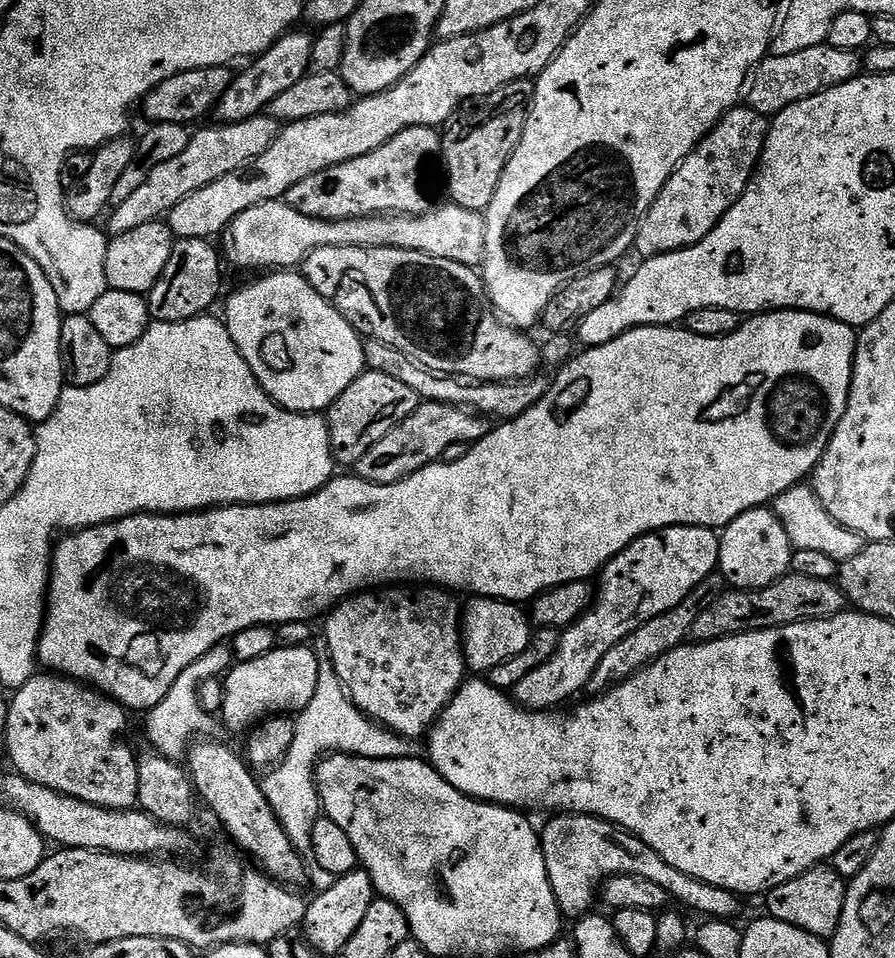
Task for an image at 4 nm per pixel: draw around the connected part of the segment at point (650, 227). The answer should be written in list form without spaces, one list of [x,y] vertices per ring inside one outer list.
[[[737,106],[731,108],[724,117],[714,125],[711,130],[704,135],[702,142],[694,149],[688,157],[684,159],[674,170],[672,177],[662,186],[658,198],[650,206],[650,210],[642,218],[638,226],[636,235],[635,251],[641,252],[641,257],[661,256],[677,252],[683,248],[693,248],[742,198],[746,186],[752,180],[756,172],[756,165],[760,163],[760,155],[764,149],[764,139],[768,136],[769,117],[755,112],[753,108],[747,106]]]

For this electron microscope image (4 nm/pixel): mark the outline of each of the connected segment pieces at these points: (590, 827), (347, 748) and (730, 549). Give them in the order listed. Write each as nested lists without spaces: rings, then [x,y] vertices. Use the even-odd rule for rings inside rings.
[[[556,814],[551,818],[553,820],[540,832],[540,845],[546,858],[546,874],[550,878],[554,898],[565,917],[579,918],[585,915],[595,900],[597,903],[598,889],[609,876],[641,876],[650,882],[658,882],[658,886],[662,886],[662,890],[666,890],[675,903],[677,900],[701,912],[704,918],[731,921],[736,918],[732,916],[739,914],[742,900],[735,892],[710,886],[698,878],[682,874],[682,870],[674,870],[674,866],[654,854],[646,842],[615,824],[596,816],[579,814]]]
[[[316,648],[318,662],[318,690],[314,690],[314,698],[310,698],[310,706],[306,706],[302,714],[295,717],[296,729],[294,742],[286,754],[286,758],[263,777],[262,787],[266,794],[266,802],[274,810],[278,822],[282,822],[282,830],[301,856],[312,856],[312,831],[317,820],[321,819],[322,809],[320,796],[316,793],[316,765],[329,754],[345,756],[361,756],[375,760],[390,758],[406,758],[413,755],[413,741],[406,736],[397,736],[395,732],[377,724],[375,720],[364,715],[354,702],[349,700],[344,690],[344,683],[334,670],[334,662],[328,657],[328,649]]]
[[[771,507],[751,508],[746,514],[734,518],[727,528],[723,529],[720,536],[720,562],[718,565],[719,575],[724,577],[725,585],[736,590],[751,590],[765,588],[776,580],[789,575],[792,566],[792,553],[794,549],[782,522],[776,517]]]

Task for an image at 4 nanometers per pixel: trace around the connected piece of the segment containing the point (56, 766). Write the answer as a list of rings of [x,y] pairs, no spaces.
[[[34,674],[11,693],[6,718],[6,734],[2,744],[8,751],[15,775],[26,778],[38,786],[96,804],[99,808],[132,810],[137,807],[136,765],[137,753],[132,753],[120,741],[120,731],[128,724],[129,713],[124,705],[108,699],[102,692],[59,674]]]

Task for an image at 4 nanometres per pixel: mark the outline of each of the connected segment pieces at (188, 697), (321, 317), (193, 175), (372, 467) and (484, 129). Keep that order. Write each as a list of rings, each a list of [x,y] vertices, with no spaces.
[[[219,644],[206,654],[202,654],[198,662],[186,666],[186,670],[178,674],[178,682],[170,686],[170,694],[166,694],[166,698],[162,698],[162,702],[158,702],[158,706],[151,708],[143,717],[144,732],[148,735],[149,742],[156,747],[153,749],[167,760],[183,761],[194,741],[197,738],[207,737],[204,735],[211,730],[213,717],[206,710],[202,710],[200,686],[204,681],[221,675],[220,655],[223,652],[226,652],[225,645]]]
[[[276,270],[271,274],[264,274],[261,280],[256,280],[253,284],[248,284],[245,288],[240,288],[228,300],[228,305],[224,308],[222,319],[228,325],[228,333],[230,338],[234,338],[234,346],[238,346],[238,350],[242,354],[242,358],[246,358],[248,368],[254,374],[254,378],[259,382],[260,389],[280,408],[285,408],[288,412],[302,412],[305,414],[324,414],[328,408],[342,394],[342,390],[346,390],[346,386],[350,386],[350,382],[354,382],[360,375],[366,371],[364,362],[364,340],[361,333],[350,323],[340,311],[336,309],[326,298],[322,298],[322,294],[318,294],[318,290],[314,290],[314,286],[310,286],[310,282],[306,282],[306,278],[296,270]]]
[[[267,114],[246,118],[246,122],[216,122],[213,125],[213,128],[204,128],[201,132],[193,131],[182,154],[170,158],[170,162],[154,166],[146,176],[146,182],[138,186],[138,191],[111,209],[112,217],[111,212],[107,217],[107,231],[112,236],[121,236],[130,230],[138,230],[138,226],[163,221],[174,206],[182,202],[182,198],[190,198],[190,194],[202,190],[202,186],[210,186],[210,182],[218,182],[218,178],[226,178],[226,174],[234,174],[234,170],[254,162],[258,154],[266,154],[282,127],[279,120]]]
[[[417,403],[416,408],[402,423],[394,426],[386,438],[381,438],[362,454],[354,466],[355,475],[371,484],[396,484],[412,476],[419,468],[437,463],[444,451],[455,444],[473,445],[490,431],[490,424],[485,417],[475,411],[460,407],[459,404]]]
[[[509,91],[505,98],[505,108],[497,110],[493,116],[476,116],[473,120],[456,118],[443,129],[440,141],[442,176],[448,179],[451,203],[471,212],[487,213],[490,202],[498,190],[498,182],[508,165],[512,151],[524,133],[524,123],[528,121],[528,108],[520,105],[520,96]]]

